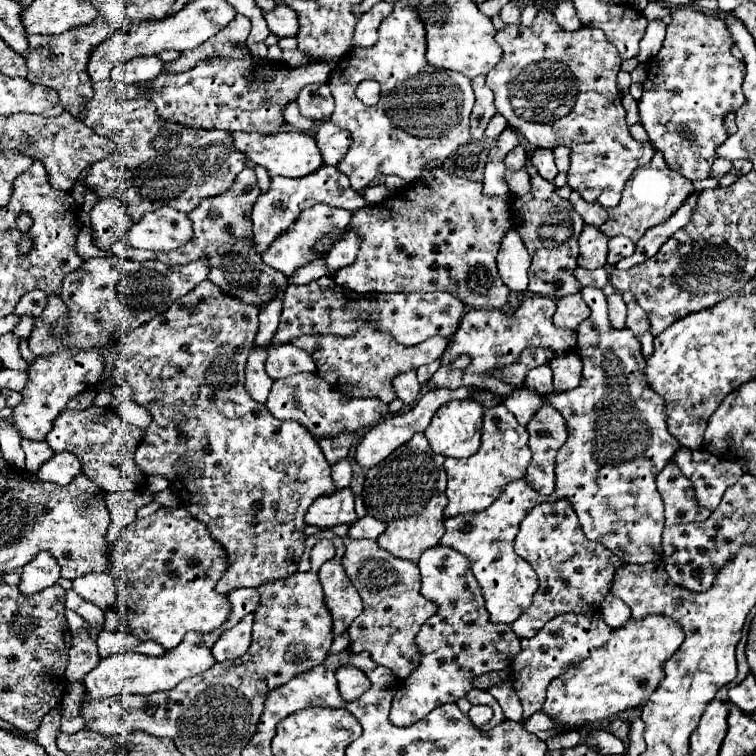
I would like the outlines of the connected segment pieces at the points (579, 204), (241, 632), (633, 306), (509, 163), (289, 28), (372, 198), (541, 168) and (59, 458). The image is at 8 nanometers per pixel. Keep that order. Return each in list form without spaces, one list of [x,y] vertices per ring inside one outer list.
[[[572,192],[570,202],[572,202],[572,206],[576,208],[576,212],[582,216],[582,220],[584,220],[586,224],[592,224],[592,226],[600,228],[600,226],[606,222],[606,218],[608,218],[606,210],[604,210],[598,202],[592,202],[592,204],[590,204],[590,202],[584,202],[584,200],[580,198],[580,194],[576,194],[576,192]]]
[[[248,614],[240,624],[220,636],[220,640],[212,648],[212,654],[218,662],[236,660],[248,650],[248,646],[252,644],[252,622],[252,614]]]
[[[624,292],[624,294],[622,294],[622,298],[624,298],[626,306],[628,306],[628,316],[626,316],[626,326],[624,326],[624,328],[632,330],[636,338],[640,338],[642,334],[650,332],[648,314],[638,306],[638,302],[636,302],[634,294],[632,294],[632,292]]]
[[[516,146],[506,156],[506,160],[504,160],[504,164],[506,164],[508,170],[520,170],[520,168],[524,168],[524,162],[526,162],[526,150],[524,150],[524,146]]]
[[[276,4],[274,10],[264,12],[264,20],[268,22],[270,30],[280,38],[294,36],[298,32],[298,14],[286,4]]]
[[[384,184],[370,186],[370,188],[366,188],[362,194],[364,194],[364,198],[366,198],[366,202],[368,202],[368,204],[380,204],[380,202],[384,202],[386,198],[390,198],[390,196],[392,196],[392,192],[390,192]]]
[[[536,148],[536,150],[532,152],[532,164],[536,166],[538,174],[540,174],[542,178],[550,180],[550,182],[552,182],[552,180],[556,178],[556,174],[558,174],[556,164],[554,164],[554,154],[552,154],[552,150],[548,150],[548,148]]]
[[[60,452],[54,454],[52,460],[42,464],[38,470],[38,478],[46,482],[56,482],[56,484],[70,484],[76,476],[82,474],[82,462],[70,454],[70,452]]]

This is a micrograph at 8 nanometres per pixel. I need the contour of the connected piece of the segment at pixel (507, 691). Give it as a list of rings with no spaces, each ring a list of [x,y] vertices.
[[[502,682],[500,686],[494,686],[492,690],[488,690],[496,700],[498,704],[502,706],[502,712],[504,712],[504,718],[506,720],[516,720],[520,722],[522,720],[522,706],[520,706],[520,700],[512,688],[512,682]]]

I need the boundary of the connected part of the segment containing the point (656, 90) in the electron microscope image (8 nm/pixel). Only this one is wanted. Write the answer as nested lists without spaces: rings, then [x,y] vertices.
[[[690,6],[672,10],[672,24],[666,28],[666,38],[660,52],[648,64],[648,78],[644,82],[644,94],[638,102],[640,124],[646,128],[654,148],[664,152],[666,164],[678,170],[684,178],[702,180],[710,174],[710,166],[716,158],[716,148],[728,138],[724,128],[724,116],[736,112],[744,104],[742,80],[744,62],[730,54],[732,36],[724,22],[714,14],[702,14]]]

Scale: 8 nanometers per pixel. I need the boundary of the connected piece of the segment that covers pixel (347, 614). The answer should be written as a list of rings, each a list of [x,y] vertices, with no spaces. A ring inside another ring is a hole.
[[[320,530],[318,534],[314,534],[314,536],[308,536],[308,538],[306,538],[306,550],[304,550],[304,556],[302,556],[300,564],[298,564],[298,570],[300,570],[300,572],[308,572],[308,568],[310,568],[310,550],[312,550],[312,546],[314,546],[320,538],[328,538],[328,540],[332,540],[332,542],[334,542],[334,546],[336,546],[336,556],[334,556],[332,560],[328,560],[326,564],[322,564],[322,568],[318,570],[318,578],[320,578],[322,588],[324,588],[324,602],[326,602],[326,608],[332,612],[334,636],[338,636],[338,634],[342,634],[344,630],[348,630],[348,626],[352,624],[352,620],[354,620],[356,616],[360,616],[360,612],[362,612],[362,600],[360,600],[360,596],[358,596],[358,592],[356,592],[356,588],[352,586],[352,582],[350,582],[350,578],[346,576],[344,566],[342,566],[344,542],[342,542],[342,538],[340,538],[340,536],[332,534],[332,530]]]

